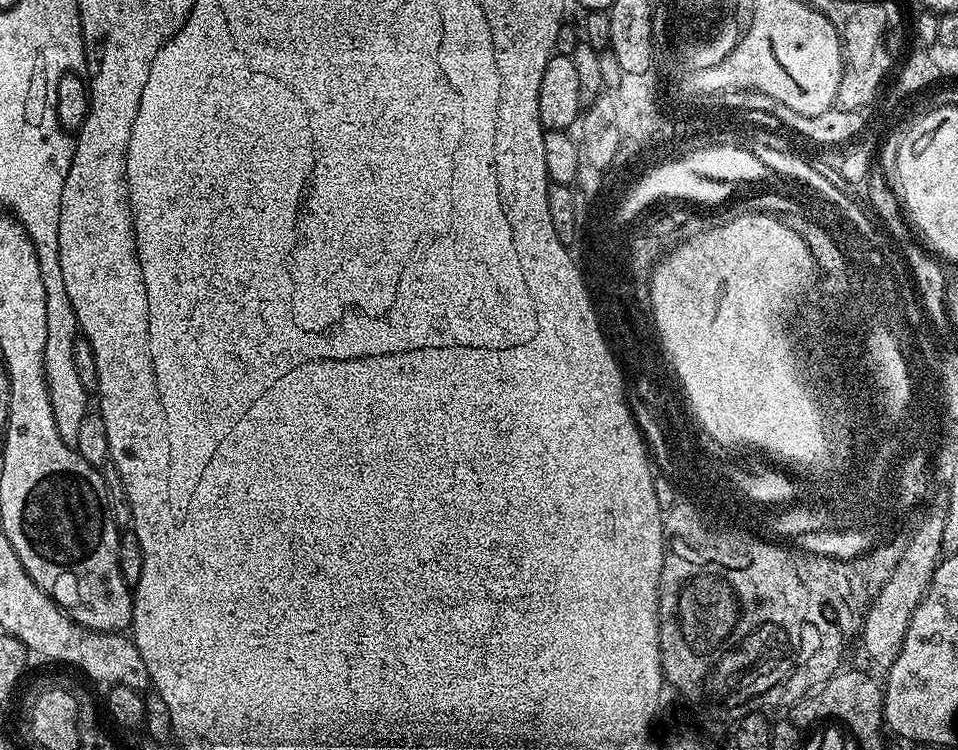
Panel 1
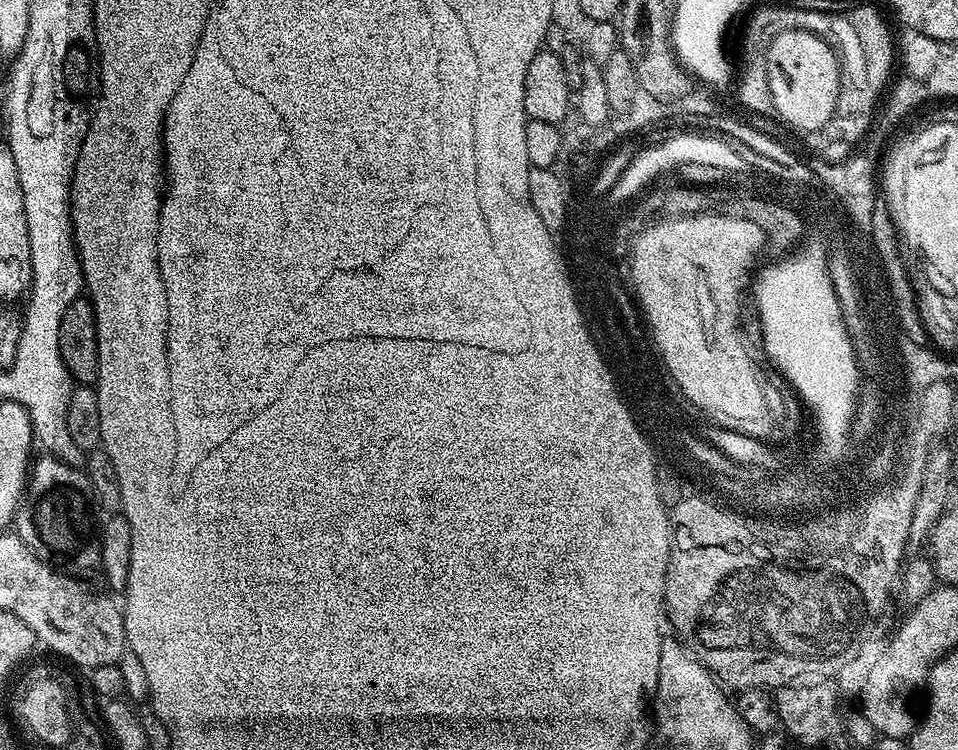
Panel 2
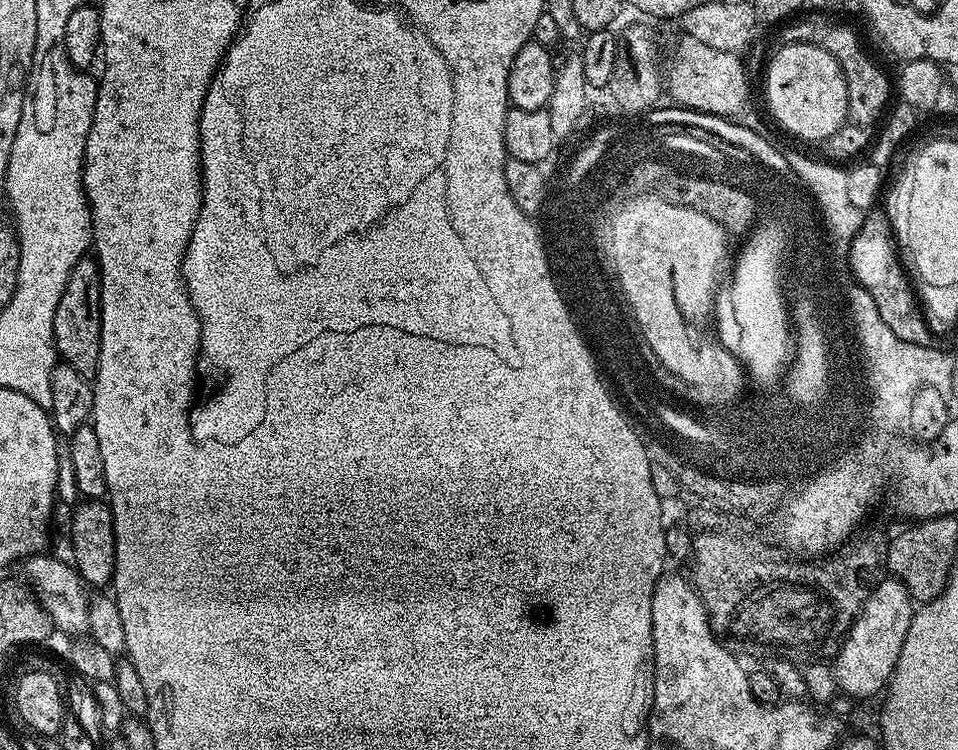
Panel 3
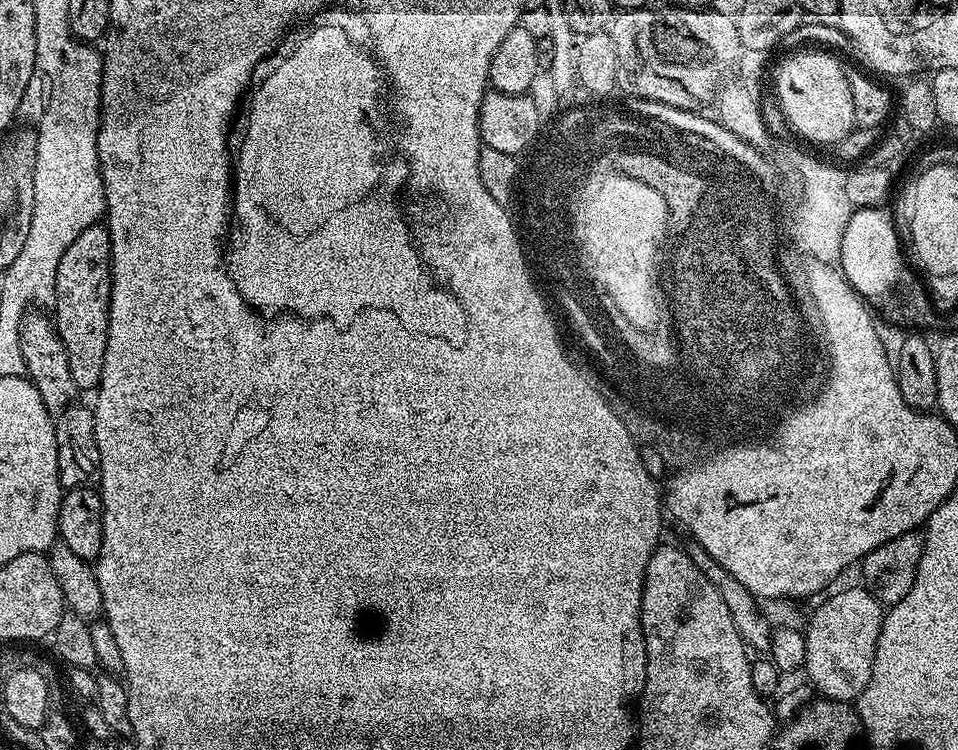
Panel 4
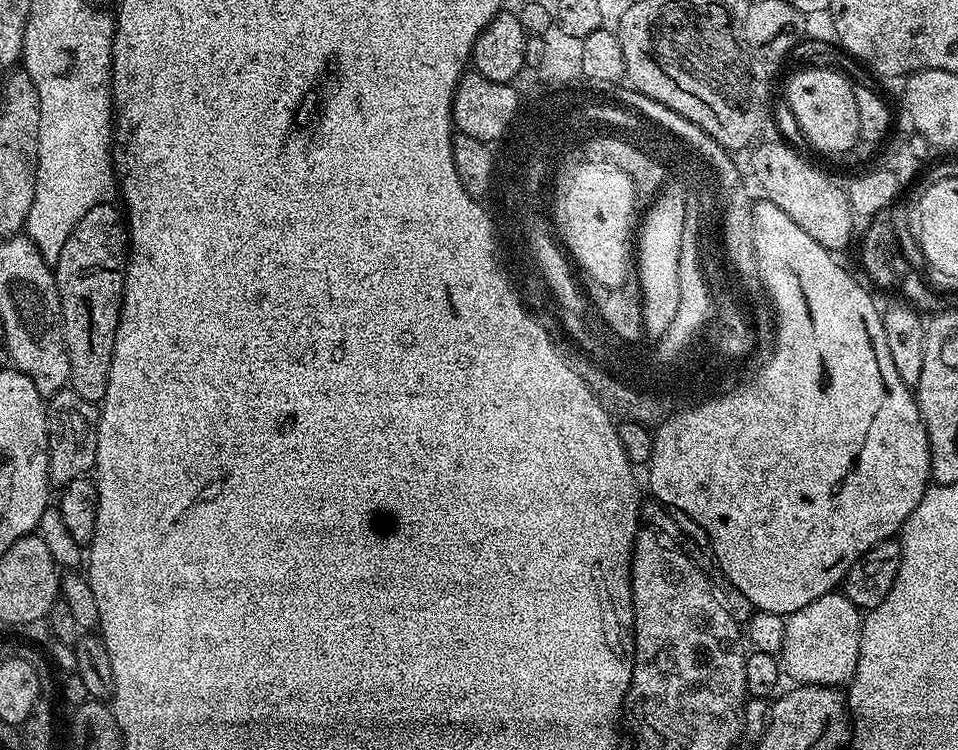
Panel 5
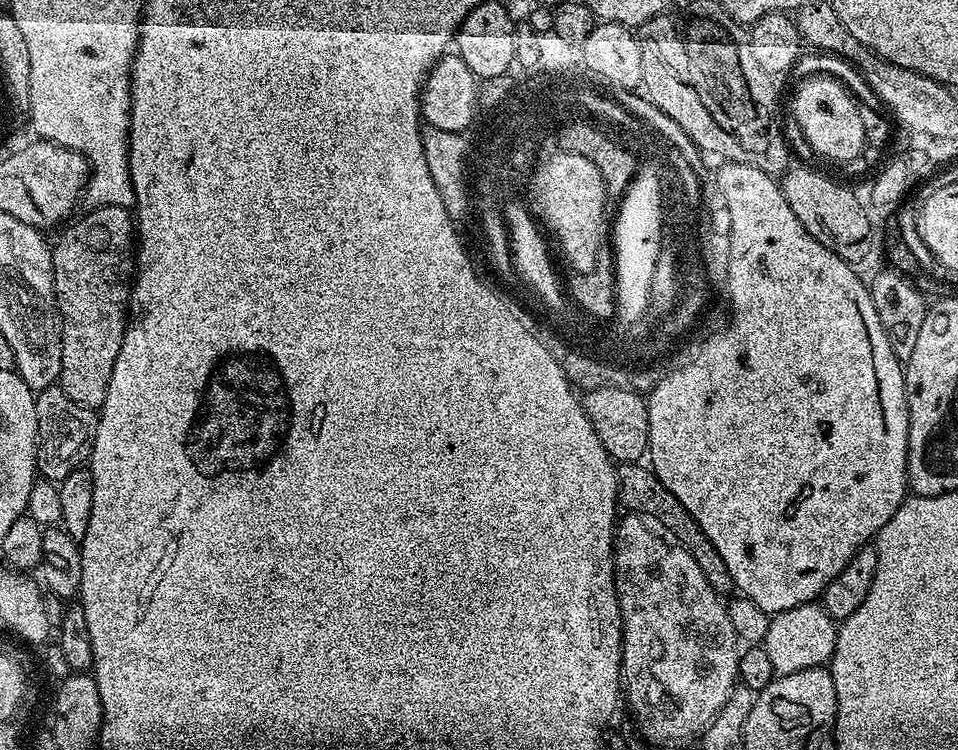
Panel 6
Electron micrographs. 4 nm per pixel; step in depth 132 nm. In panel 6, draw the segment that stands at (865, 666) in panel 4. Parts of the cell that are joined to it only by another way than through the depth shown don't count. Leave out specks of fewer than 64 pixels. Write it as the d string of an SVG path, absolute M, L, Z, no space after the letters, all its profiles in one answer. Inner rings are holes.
M816 602L775 613L769 619L762 646L766 654L770 654L770 662L777 676L827 665L836 649L837 627L837 621L831 620L824 607Z

